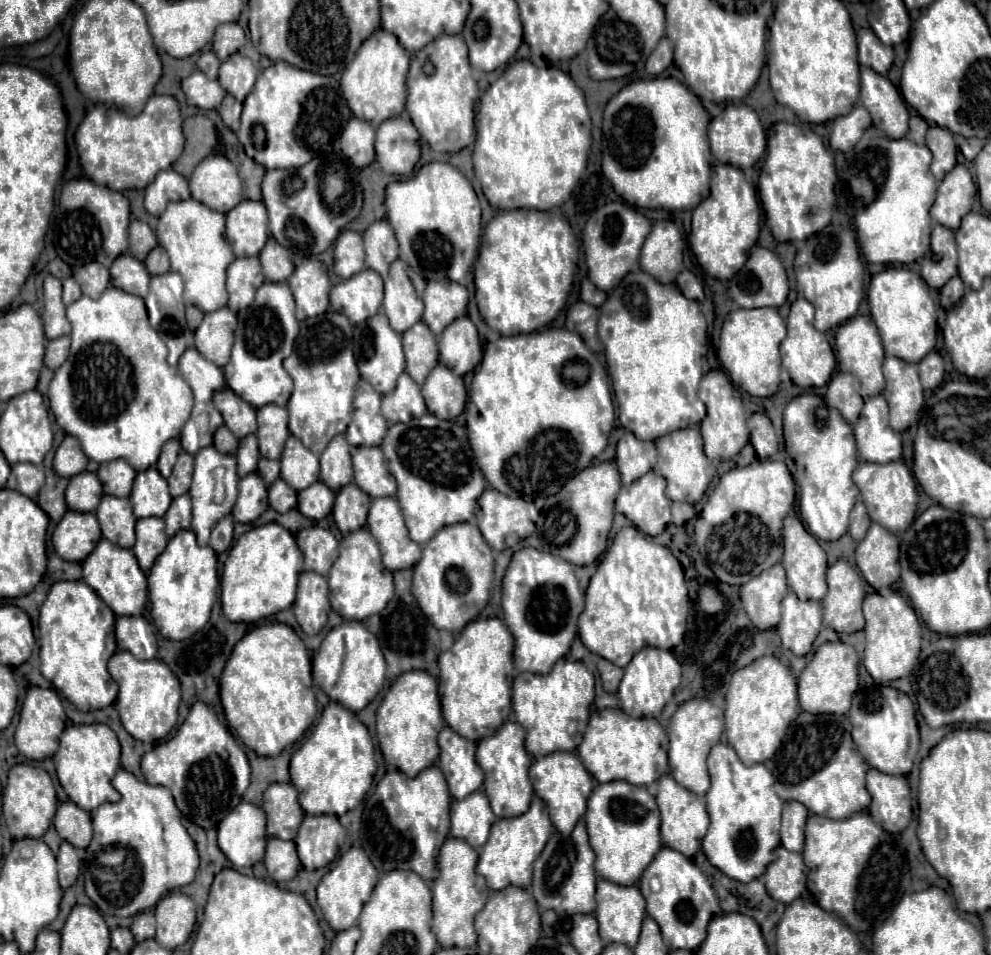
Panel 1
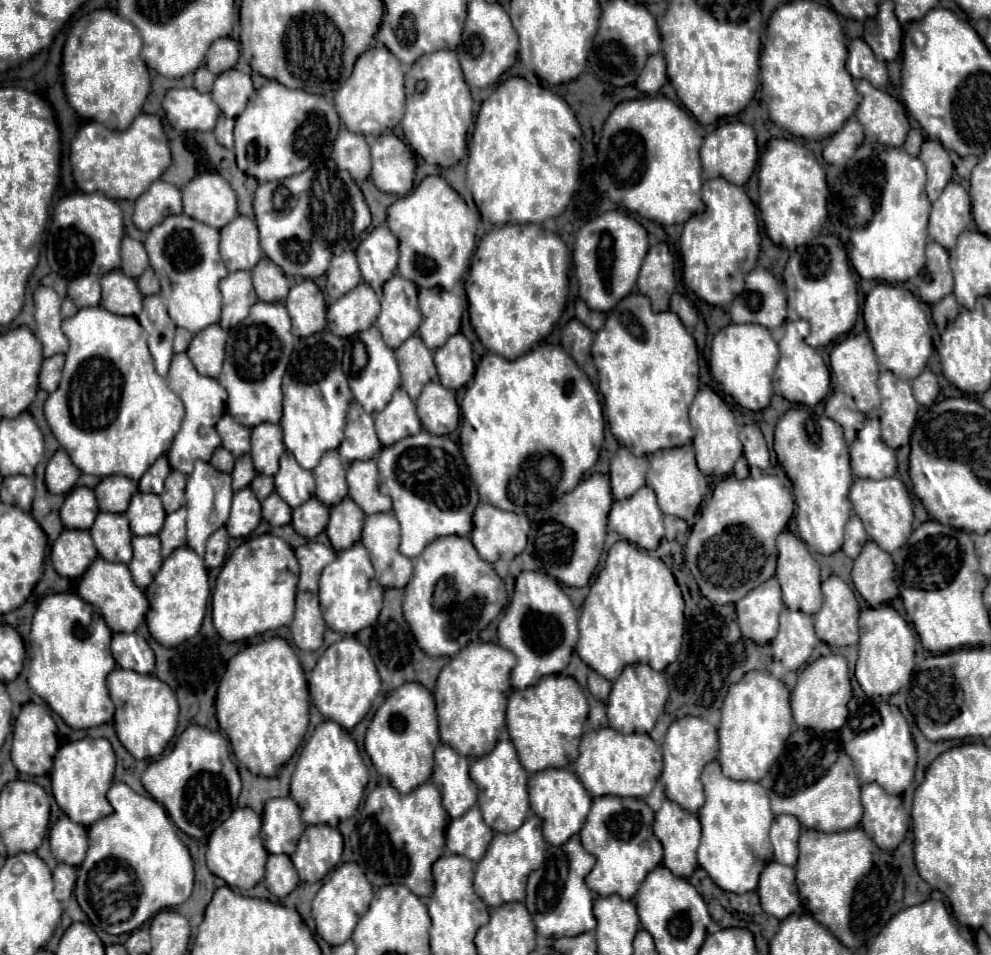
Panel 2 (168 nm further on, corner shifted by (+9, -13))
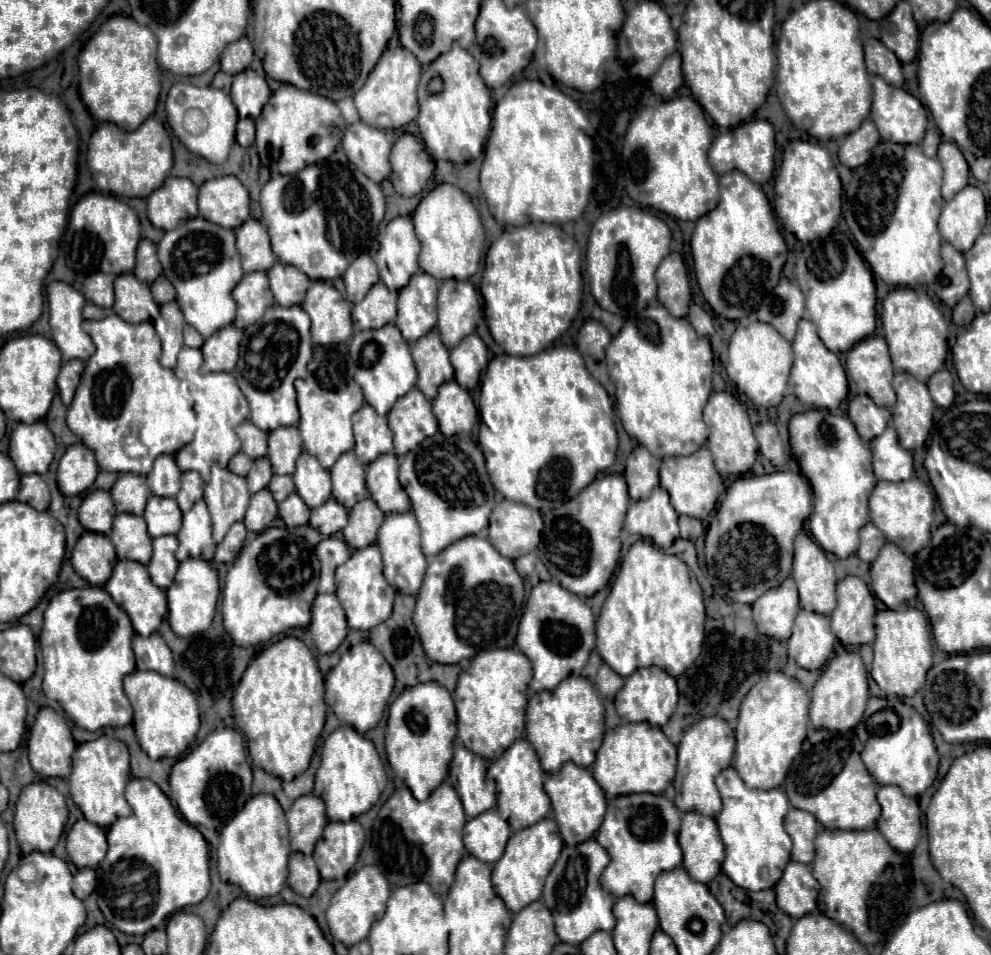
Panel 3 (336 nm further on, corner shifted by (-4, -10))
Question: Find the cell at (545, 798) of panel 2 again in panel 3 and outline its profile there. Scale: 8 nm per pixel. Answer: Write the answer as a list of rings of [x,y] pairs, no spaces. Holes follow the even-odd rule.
[[[566,762],[560,772],[546,774],[544,790],[552,800],[552,812],[554,812],[554,818],[560,828],[560,836],[566,846],[580,844],[580,840],[588,840],[594,836],[606,812],[606,798],[588,768],[580,768],[572,762]]]

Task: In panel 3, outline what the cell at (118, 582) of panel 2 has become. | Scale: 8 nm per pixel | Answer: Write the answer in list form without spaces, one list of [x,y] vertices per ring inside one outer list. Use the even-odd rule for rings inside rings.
[[[120,560],[120,562],[116,562],[116,566],[112,568],[110,580],[104,584],[104,590],[112,596],[112,600],[116,600],[116,604],[120,608],[124,608],[124,612],[132,620],[134,630],[140,636],[150,636],[160,626],[164,614],[168,612],[164,590],[162,588],[156,588],[152,584],[146,566],[140,564],[140,562],[134,562],[134,560]]]

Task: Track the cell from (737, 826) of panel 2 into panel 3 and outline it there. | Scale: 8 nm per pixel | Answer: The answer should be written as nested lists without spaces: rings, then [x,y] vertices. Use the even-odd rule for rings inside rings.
[[[732,766],[724,768],[718,774],[716,786],[722,796],[722,812],[716,816],[716,824],[726,852],[722,872],[736,886],[746,890],[772,888],[780,878],[784,864],[788,864],[792,850],[792,840],[784,830],[784,816],[790,810],[788,796],[780,788],[748,788]]]

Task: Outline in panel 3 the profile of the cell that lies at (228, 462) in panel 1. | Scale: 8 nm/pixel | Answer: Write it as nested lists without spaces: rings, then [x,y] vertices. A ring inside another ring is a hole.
[[[212,464],[212,478],[204,486],[204,500],[212,520],[212,540],[214,544],[220,544],[228,528],[244,518],[250,500],[246,478]]]

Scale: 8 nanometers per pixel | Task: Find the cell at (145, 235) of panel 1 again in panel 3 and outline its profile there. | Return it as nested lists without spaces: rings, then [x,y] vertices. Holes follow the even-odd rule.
[[[146,238],[138,244],[134,274],[138,280],[144,280],[144,284],[152,284],[152,280],[156,280],[156,276],[162,274],[160,262],[156,258],[156,244]]]

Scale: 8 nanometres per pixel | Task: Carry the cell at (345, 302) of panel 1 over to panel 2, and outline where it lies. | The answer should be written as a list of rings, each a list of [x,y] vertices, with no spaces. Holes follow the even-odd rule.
[[[359,283],[353,291],[337,299],[327,309],[327,329],[339,337],[351,337],[365,331],[379,315],[379,299],[367,283]]]

